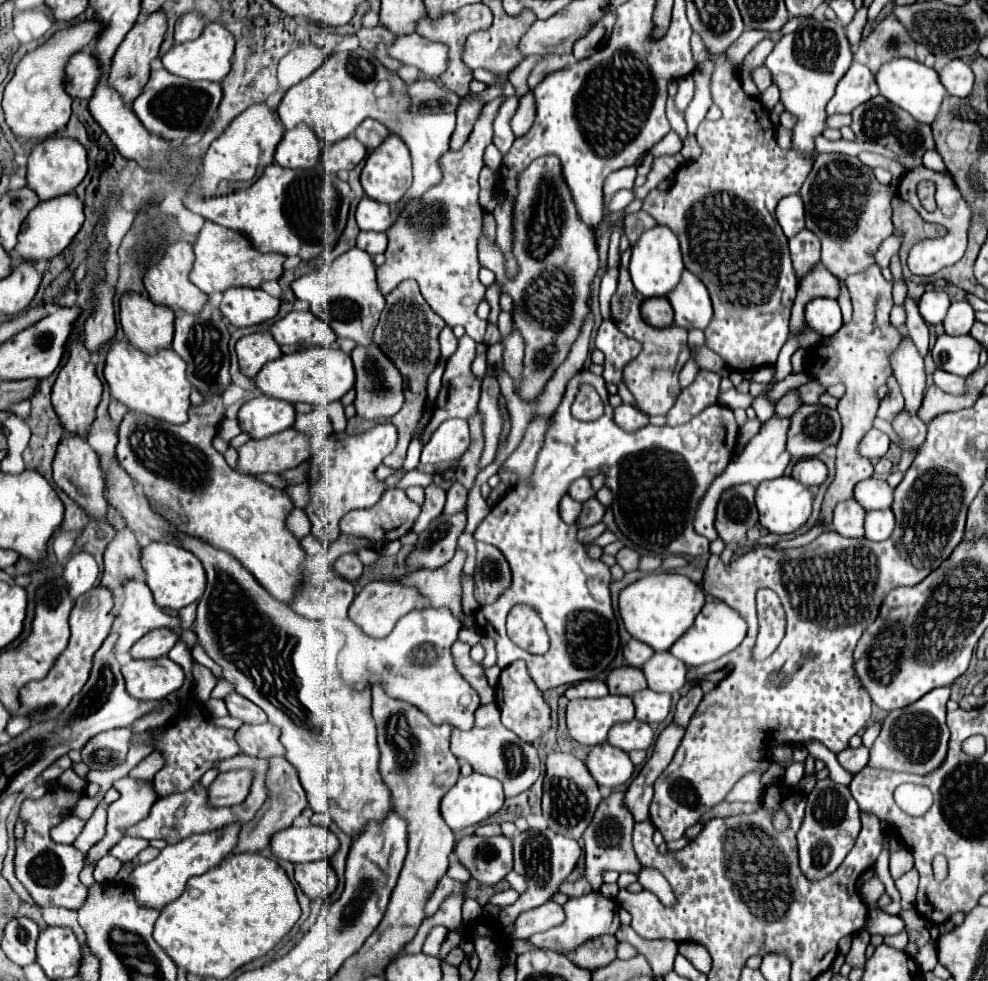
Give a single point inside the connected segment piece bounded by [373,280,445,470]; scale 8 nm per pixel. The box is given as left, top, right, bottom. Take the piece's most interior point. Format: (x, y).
(407, 332)

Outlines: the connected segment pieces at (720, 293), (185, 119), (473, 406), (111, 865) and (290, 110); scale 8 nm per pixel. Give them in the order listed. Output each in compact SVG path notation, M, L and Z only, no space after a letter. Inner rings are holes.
M727 54L717 56L713 64L715 70L711 76L711 98L713 104L721 108L723 116L717 122L701 122L695 134L703 150L699 160L679 168L673 184L665 192L659 188L651 190L645 198L643 210L677 234L685 268L695 272L709 290L715 314L705 328L705 346L717 352L729 368L749 372L757 366L773 366L789 334L797 278L793 274L787 238L775 219L775 209L783 196L799 194L807 174L813 168L815 152L801 154L797 150L781 150L775 140L769 112L757 98L751 98L743 92L737 70L729 62Z
M161 68L151 72L143 94L133 102L133 112L151 134L157 134L165 140L183 140L191 132L205 132L211 126L219 102L221 86L217 82L191 82Z
M468 335L458 339L457 352L447 360L443 374L443 390L437 396L435 414L427 426L427 432L433 432L433 422L445 418L469 418L477 412L481 380L473 376L471 365L476 356L476 342ZM445 388L447 402L445 402Z
M105 856L97 862L95 866L95 872L93 872L93 878L97 882L113 882L115 876L117 876L117 870L121 868L121 862L111 858L111 856Z
M357 48L353 52L335 52L331 54L311 76L297 82L283 96L277 114L285 128L293 128L299 122L305 122L319 140L333 144L355 132L355 128L365 118L375 118L389 126L389 132L399 134L399 138L411 150L413 160L413 186L407 190L405 198L399 202L399 208L415 196L421 196L429 186L435 186L441 180L439 156L449 150L449 138L455 128L455 114L413 114L411 98L407 96L407 84L391 70L387 70L375 54ZM381 80L389 80L389 96L375 96L375 86Z

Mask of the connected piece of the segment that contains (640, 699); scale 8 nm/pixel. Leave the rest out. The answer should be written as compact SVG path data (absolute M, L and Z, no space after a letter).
M645 688L637 694L633 694L631 698L635 704L635 718L641 722L657 726L669 714L669 708L671 708L671 696L669 694L659 694L659 692Z

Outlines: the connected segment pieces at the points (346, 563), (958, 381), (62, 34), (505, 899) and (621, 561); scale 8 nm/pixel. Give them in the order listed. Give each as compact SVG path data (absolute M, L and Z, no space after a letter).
M343 554L339 556L335 562L333 562L333 570L345 578L347 582L355 582L361 574L363 574L363 568L361 568L361 562L355 554Z
M937 370L937 372L933 374L933 378L935 378L935 384L937 384L941 390L949 392L949 394L965 394L965 392L967 392L965 378L961 378L961 376L949 374L949 372L945 372L945 370Z
M93 20L77 22L65 30L55 32L43 46L27 52L15 68L13 78L3 92L3 112L17 138L43 140L63 130L71 116L71 96L65 92L65 66L73 54L93 44L103 30L103 24Z
M507 888L507 890L491 896L489 902L491 902L491 904L497 904L497 906L509 906L509 904L513 904L517 898L519 898L519 892L513 890L513 888Z
M623 548L619 554L617 554L617 564L625 570L625 572L631 572L631 570L637 570L639 568L639 560L641 560L641 554L633 548Z

